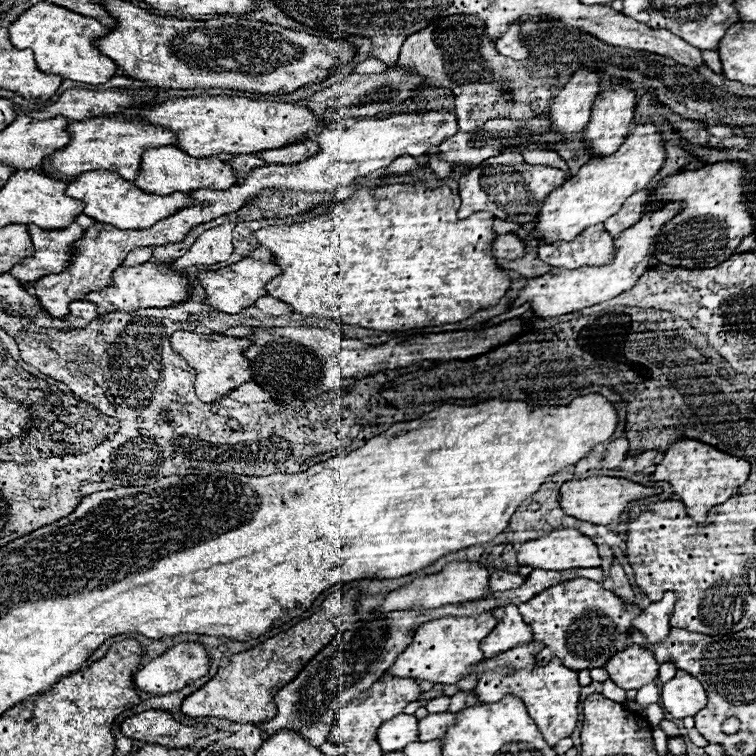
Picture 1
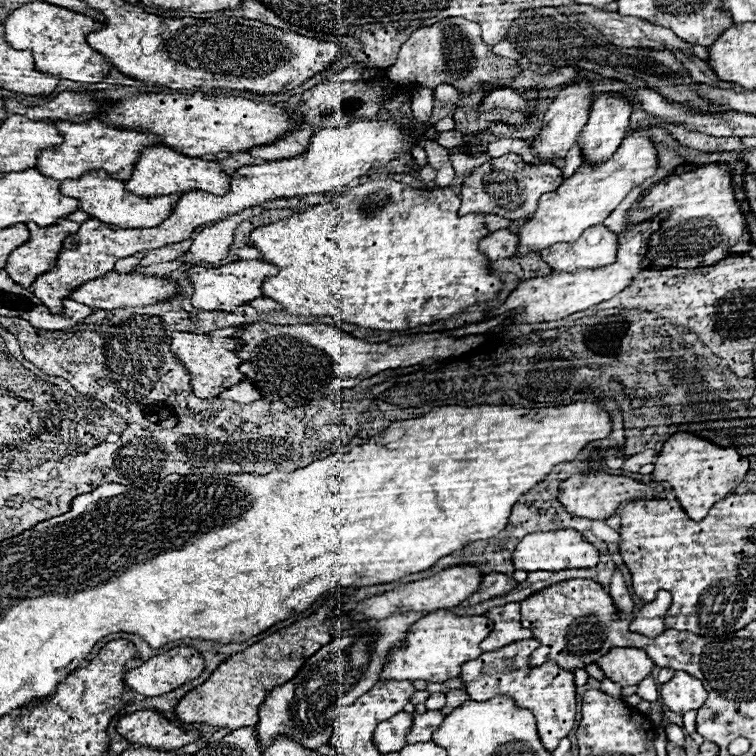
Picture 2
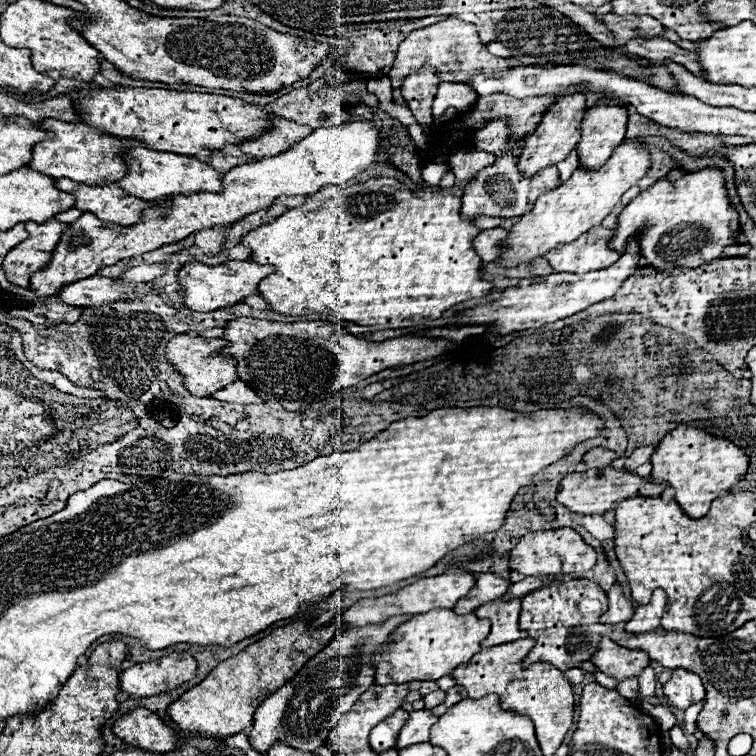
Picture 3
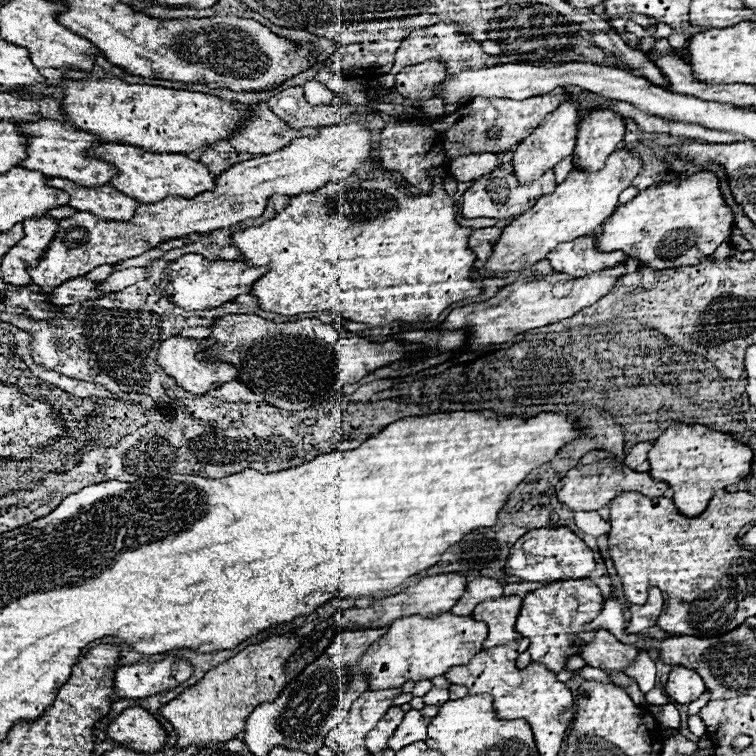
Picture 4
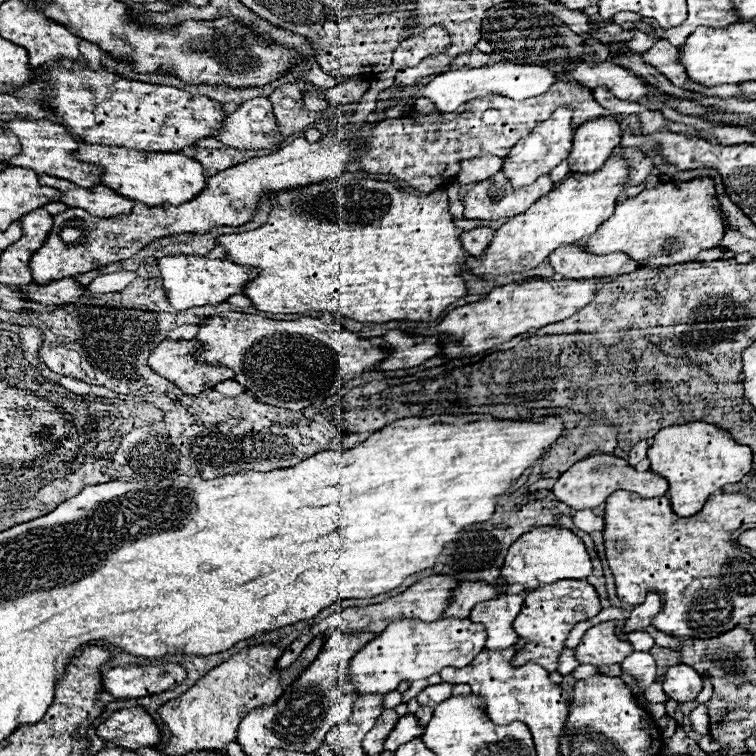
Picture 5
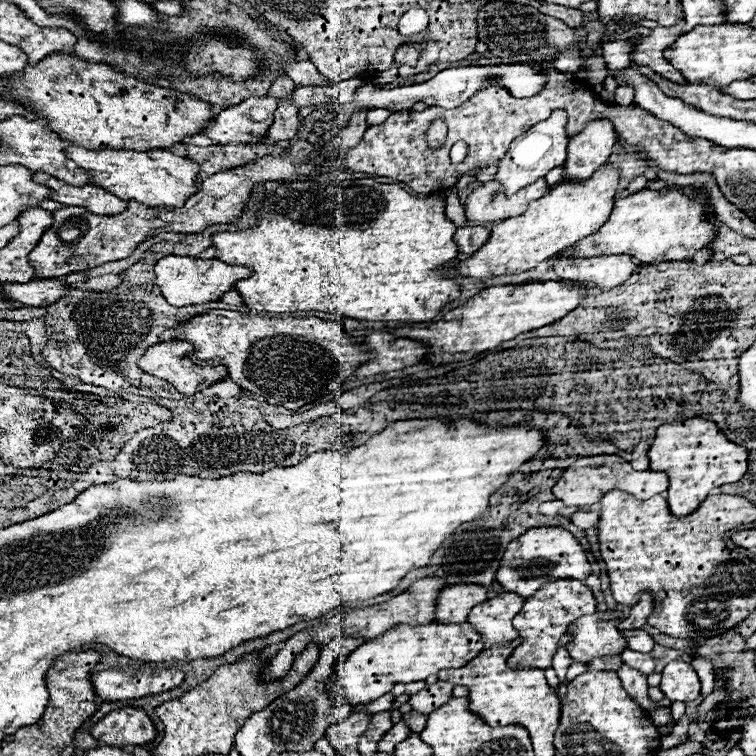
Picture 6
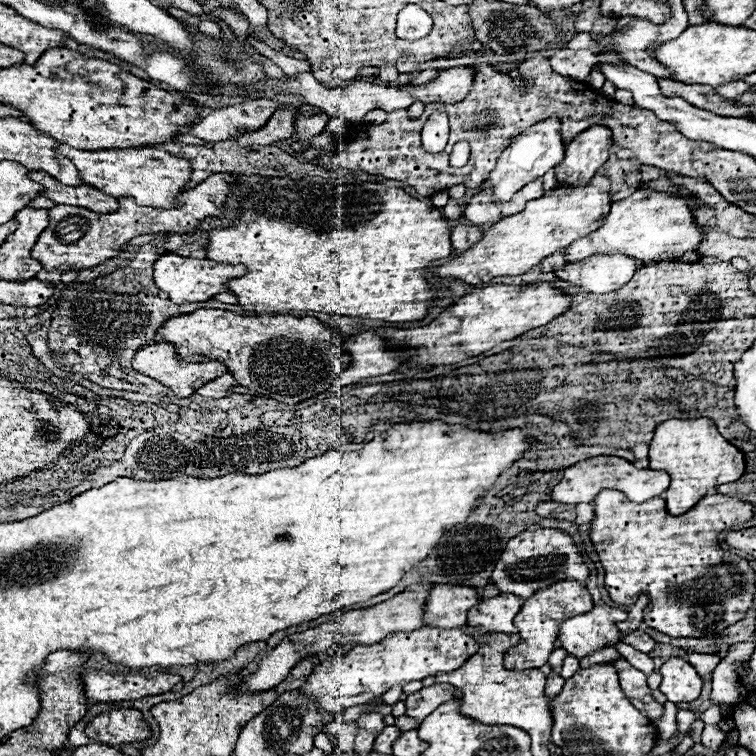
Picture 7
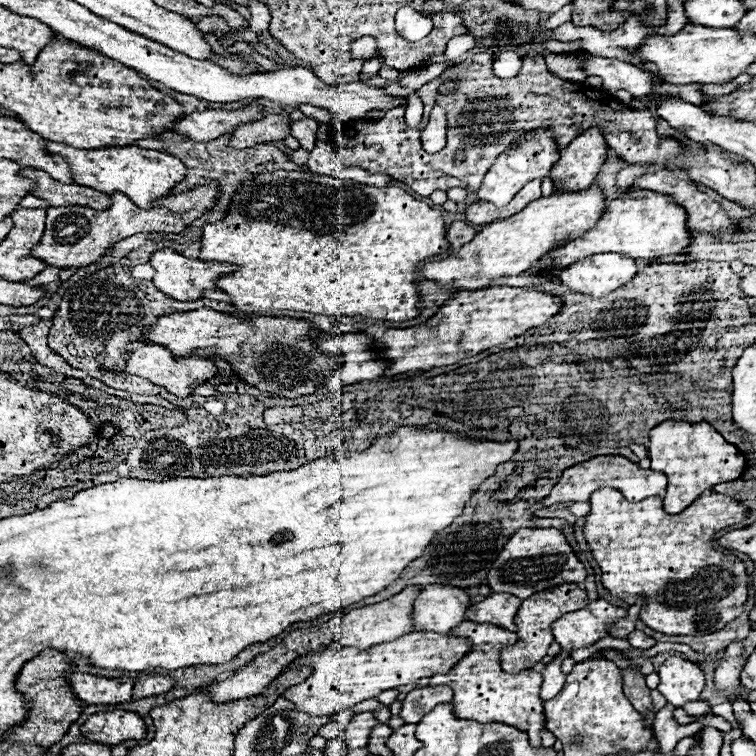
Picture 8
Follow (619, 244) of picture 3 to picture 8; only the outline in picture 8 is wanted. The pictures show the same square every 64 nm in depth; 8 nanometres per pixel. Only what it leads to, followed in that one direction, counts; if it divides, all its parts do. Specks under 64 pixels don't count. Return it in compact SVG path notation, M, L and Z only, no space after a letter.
M630 192L622 198L612 200L590 232L586 232L578 240L550 250L536 264L550 264L558 270L564 270L574 262L602 252L618 252L634 260L654 260L668 254L682 254L688 244L690 234L686 232L686 212L682 212L678 204L666 200L666 196L658 196L656 192Z

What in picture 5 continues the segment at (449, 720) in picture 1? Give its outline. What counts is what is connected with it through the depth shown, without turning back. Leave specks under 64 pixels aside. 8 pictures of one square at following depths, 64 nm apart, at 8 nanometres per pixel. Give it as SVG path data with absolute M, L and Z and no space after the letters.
M406 714L406 716L402 716L402 718L398 720L398 724L396 724L394 730L390 732L390 736L384 740L384 750L396 752L398 746L410 742L412 738L422 736L422 732L424 732L424 728L418 726L414 714Z

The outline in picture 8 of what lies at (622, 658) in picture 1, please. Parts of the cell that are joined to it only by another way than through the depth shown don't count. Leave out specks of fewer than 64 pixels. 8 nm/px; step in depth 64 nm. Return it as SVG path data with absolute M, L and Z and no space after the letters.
M592 600L586 608L568 612L552 624L554 640L562 648L586 648L602 638L606 632L606 624L610 620L618 620L626 616L626 610L614 606L606 600Z

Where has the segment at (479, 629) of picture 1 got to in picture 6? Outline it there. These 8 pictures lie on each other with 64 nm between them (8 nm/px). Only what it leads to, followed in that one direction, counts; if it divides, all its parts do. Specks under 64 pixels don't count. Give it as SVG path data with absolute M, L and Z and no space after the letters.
M424 624L422 628L392 628L386 636L378 640L368 640L358 646L352 654L348 654L336 670L336 676L328 684L328 694L332 704L338 698L344 698L348 704L368 704L392 690L394 684L402 682L418 682L426 680L430 674L438 674L440 670L462 668L466 666L478 652L484 650L484 640L470 624Z

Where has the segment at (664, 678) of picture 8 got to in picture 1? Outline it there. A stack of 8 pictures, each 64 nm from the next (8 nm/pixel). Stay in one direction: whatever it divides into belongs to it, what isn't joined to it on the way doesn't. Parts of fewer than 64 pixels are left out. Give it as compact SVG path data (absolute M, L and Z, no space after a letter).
M678 670L676 676L662 686L662 706L674 718L694 716L706 706L706 692L694 676Z

